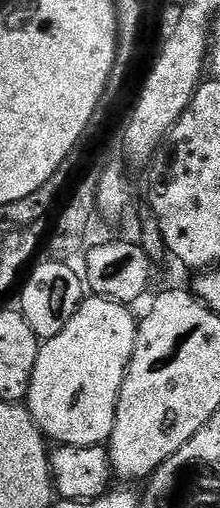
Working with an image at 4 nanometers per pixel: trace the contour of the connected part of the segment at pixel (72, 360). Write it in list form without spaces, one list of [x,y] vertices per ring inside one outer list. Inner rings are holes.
[[[99,297],[85,298],[80,304],[80,308],[74,313],[74,317],[70,317],[70,321],[66,321],[66,329],[62,329],[62,333],[58,333],[58,337],[47,340],[41,346],[36,364],[34,365],[34,373],[32,380],[28,386],[28,397],[26,406],[36,426],[40,428],[40,432],[45,435],[53,444],[63,445],[65,447],[98,447],[107,444],[108,439],[112,436],[114,429],[114,417],[116,416],[116,406],[118,405],[118,397],[124,375],[128,371],[128,366],[132,360],[132,354],[136,348],[136,329],[138,326],[137,316],[132,316],[127,306],[123,303],[116,303],[112,299],[102,299]]]

